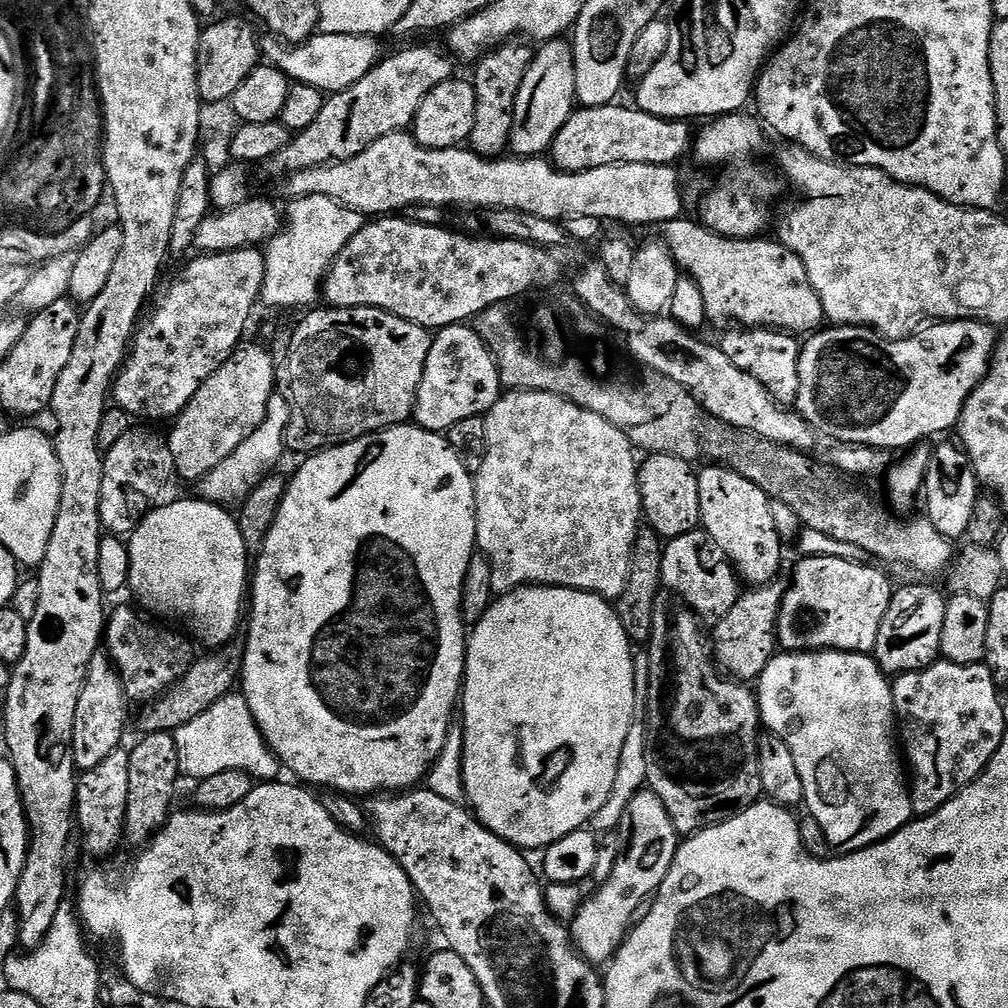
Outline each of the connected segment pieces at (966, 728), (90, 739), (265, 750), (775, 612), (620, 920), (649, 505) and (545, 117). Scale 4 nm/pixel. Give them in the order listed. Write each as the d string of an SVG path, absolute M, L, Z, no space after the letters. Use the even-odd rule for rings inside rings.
M943 658L920 672L903 672L891 681L891 685L892 701L899 721L898 736L910 769L912 811L916 813L920 808L929 808L936 812L946 802L953 800L967 784L973 784L1000 749L1002 738L1006 735L1004 708L1000 705L1001 693L987 663L955 664Z
M97 654L92 660L92 666L88 669L88 677L82 688L82 694L78 700L78 714L76 715L76 725L74 726L74 754L76 755L77 769L87 770L98 766L98 762L106 762L117 752L124 741L124 731L128 728L128 692L126 680L118 671L115 664L107 655Z
M233 690L218 702L214 702L210 710L198 714L198 718L192 719L191 722L186 722L186 726L177 728L174 735L180 751L181 773L185 777L193 776L193 781L199 782L211 778L213 774L222 774L222 770L242 770L250 774L256 782L276 782L281 779L282 765L276 757L276 751L265 742L246 698L239 691Z
M777 578L759 586L741 591L738 602L726 615L715 621L711 629L712 649L716 651L716 663L729 677L744 682L756 682L766 666L778 653L778 620L780 607L788 584Z
M650 790L639 792L630 802L626 824L632 827L632 837L627 837L626 847L614 866L612 877L597 887L600 889L593 900L592 897L585 899L580 912L570 924L577 950L597 966L611 961L615 956L633 927L634 910L646 894L659 890L676 857L678 833L658 794Z
M653 452L643 457L638 475L643 519L657 532L661 540L667 542L682 538L682 534L690 534L701 527L698 472L689 461L674 454Z
M567 39L549 40L532 58L530 70L526 70L526 78L522 82L522 90L518 90L518 102L514 110L516 124L512 128L510 148L517 157L536 158L551 149L554 138L566 126L572 116L576 103L576 59L572 56L572 45Z

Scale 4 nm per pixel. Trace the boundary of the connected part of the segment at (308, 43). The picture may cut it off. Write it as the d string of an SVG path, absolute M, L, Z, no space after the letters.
M317 34L311 36L303 44L289 46L284 42L265 43L263 55L269 65L280 68L288 76L289 81L298 84L309 84L326 94L341 92L343 88L354 86L382 59L381 41L374 36L358 34Z

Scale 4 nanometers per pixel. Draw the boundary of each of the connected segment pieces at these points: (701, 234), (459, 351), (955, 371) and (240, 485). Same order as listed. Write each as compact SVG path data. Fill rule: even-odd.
M688 219L667 220L662 225L662 239L672 252L677 265L698 282L698 290L702 290L702 298L706 298L709 321L717 320L720 324L725 323L724 325L731 322L746 328L778 328L793 334L815 333L825 323L824 307L814 286L810 286L810 274L806 274L802 258L798 258L798 254L791 252L779 239L735 240L729 236L719 236L704 227L703 223Z
M467 323L451 324L432 336L426 370L416 395L414 420L419 427L428 432L447 433L448 428L454 426L454 422L462 422L462 418L484 416L500 401L501 395L500 369L475 327Z
M946 320L933 322L917 331L915 334L905 336L903 340L893 340L874 328L861 326L859 324L837 324L835 326L824 326L815 334L809 335L803 341L800 350L800 361L798 362L798 398L794 405L795 411L801 412L814 426L821 437L834 440L842 444L864 444L867 448L882 448L885 450L897 450L896 448L911 449L919 440L927 436L936 436L939 432L952 432L964 409L964 403L970 398L970 394L984 381L988 373L988 365L992 363L992 353L995 352L998 336L993 325L978 320Z
M273 394L262 426L258 426L258 430L254 430L254 434L250 434L250 438L246 438L246 442L242 442L242 446L238 446L238 450L234 450L234 454L226 458L226 462L222 462L199 481L199 495L212 504L221 506L232 506L235 500L236 503L244 501L255 490L256 485L275 469L272 467L286 456L284 435L288 432L291 417L290 406L283 394Z

